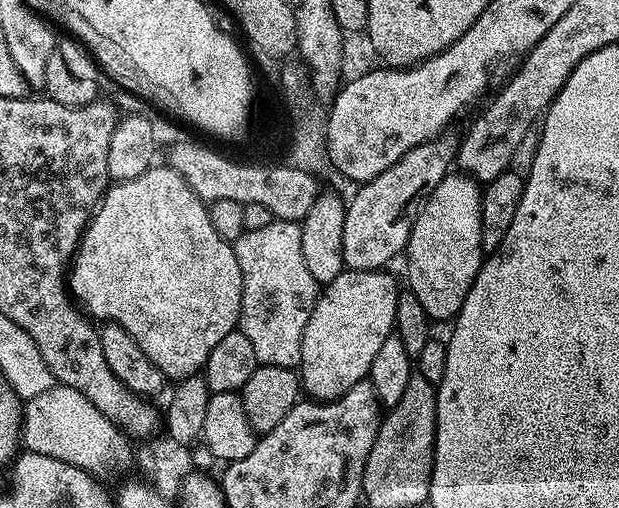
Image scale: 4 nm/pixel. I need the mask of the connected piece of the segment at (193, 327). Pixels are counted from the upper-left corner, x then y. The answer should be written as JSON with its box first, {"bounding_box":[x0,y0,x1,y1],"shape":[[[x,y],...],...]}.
{"bounding_box":[68,165,242,381],"shape":[[[169,165],[158,166],[150,166],[143,175],[135,179],[124,179],[107,186],[106,194],[98,200],[98,205],[94,208],[89,223],[86,224],[86,231],[78,242],[78,250],[74,252],[74,258],[68,268],[68,290],[76,300],[77,306],[81,307],[87,316],[108,315],[104,317],[108,317],[109,322],[122,326],[156,369],[162,371],[162,374],[171,380],[177,381],[199,374],[205,368],[208,353],[212,353],[212,349],[216,349],[216,344],[238,327],[242,277],[231,240],[222,239],[220,233],[216,233],[216,228],[212,225],[209,206],[185,183],[180,172],[174,171]]]}

